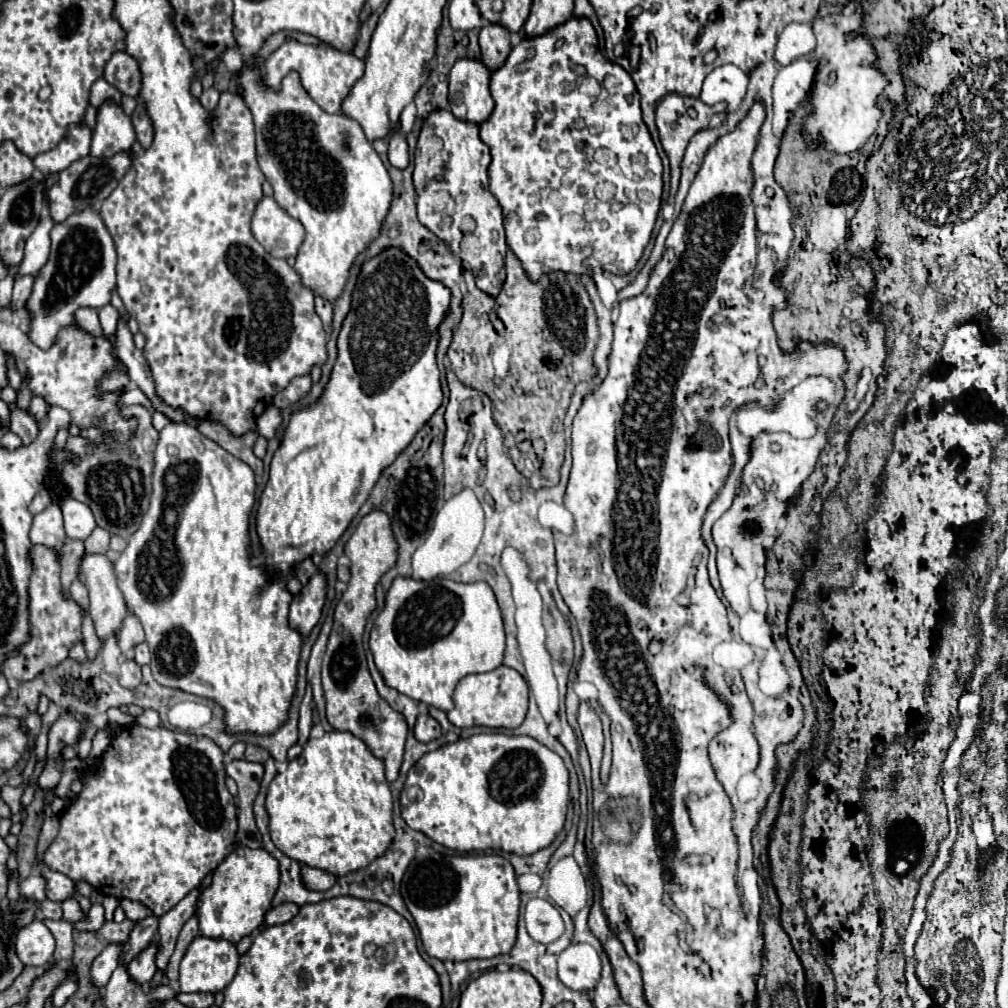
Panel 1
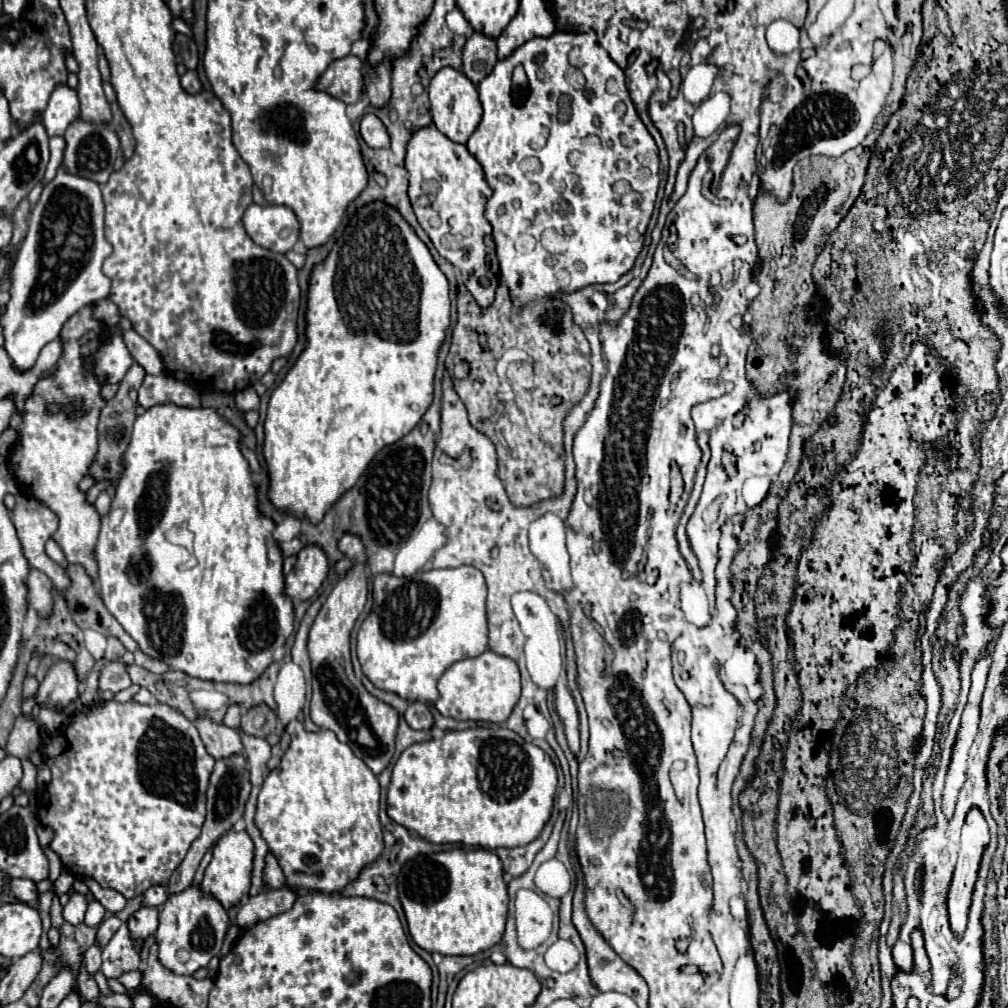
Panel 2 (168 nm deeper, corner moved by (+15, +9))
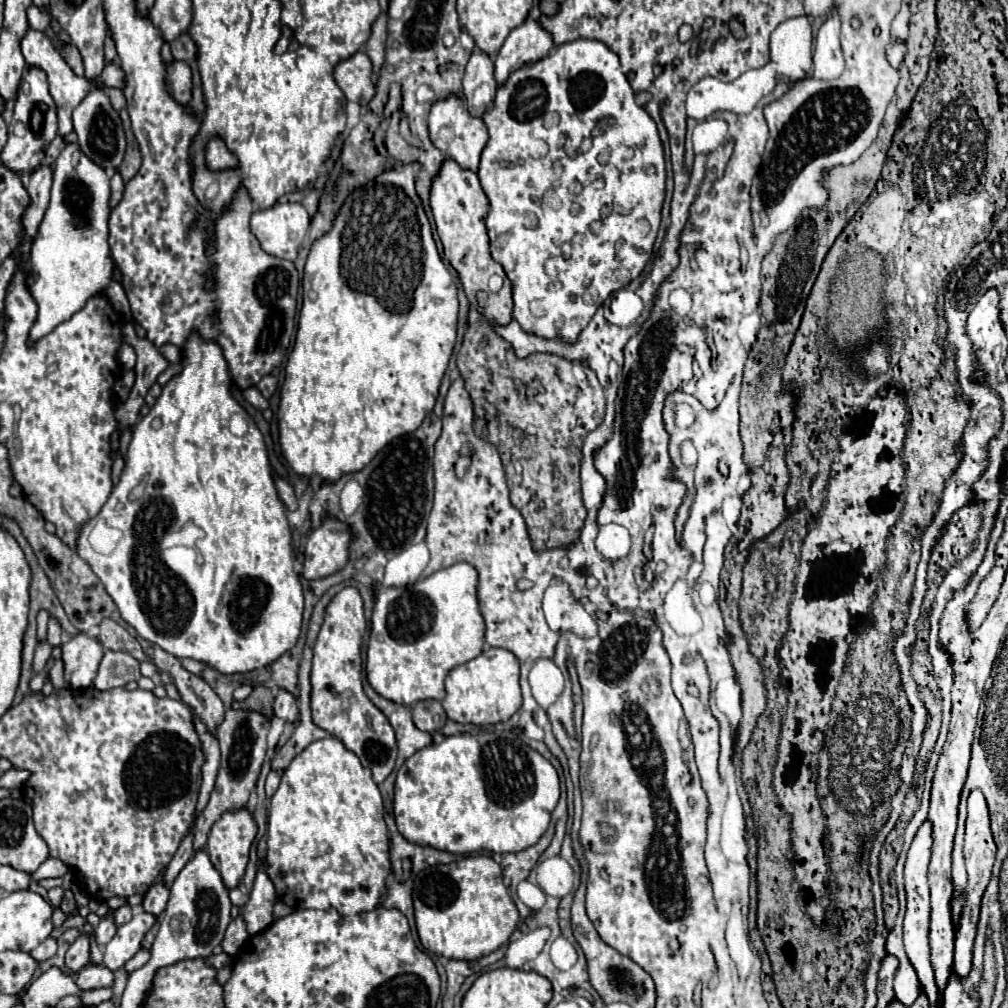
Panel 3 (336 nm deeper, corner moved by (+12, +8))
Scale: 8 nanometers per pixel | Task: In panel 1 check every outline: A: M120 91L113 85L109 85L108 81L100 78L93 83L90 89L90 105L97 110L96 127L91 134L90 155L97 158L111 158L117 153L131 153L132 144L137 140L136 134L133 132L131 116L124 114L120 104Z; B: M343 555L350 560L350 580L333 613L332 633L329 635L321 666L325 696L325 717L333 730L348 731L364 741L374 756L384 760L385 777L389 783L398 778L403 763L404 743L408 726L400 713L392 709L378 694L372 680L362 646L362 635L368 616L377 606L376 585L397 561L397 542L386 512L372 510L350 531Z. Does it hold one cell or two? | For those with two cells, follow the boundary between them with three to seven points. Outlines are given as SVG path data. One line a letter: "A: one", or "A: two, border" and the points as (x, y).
A: two, border (119, 103), (116, 101), (106, 101), (97, 110)
B: one

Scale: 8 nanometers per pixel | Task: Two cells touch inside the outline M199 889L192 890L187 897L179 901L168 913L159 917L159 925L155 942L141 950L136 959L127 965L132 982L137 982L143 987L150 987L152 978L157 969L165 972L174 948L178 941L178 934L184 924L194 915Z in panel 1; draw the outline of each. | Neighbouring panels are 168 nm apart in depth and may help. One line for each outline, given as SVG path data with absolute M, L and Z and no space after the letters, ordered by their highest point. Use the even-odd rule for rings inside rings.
M199 889L192 890L187 897L179 901L173 909L168 910L168 913L159 917L159 925L155 944L158 947L158 952L155 956L155 964L158 970L165 972L174 948L178 941L178 934L181 932L184 924L190 917L194 915L196 900L199 896Z
M151 942L149 946L141 950L141 953L137 954L136 959L130 961L127 970L132 982L137 982L143 987L150 987L152 978L157 971L155 964L157 952L158 947L155 942Z

